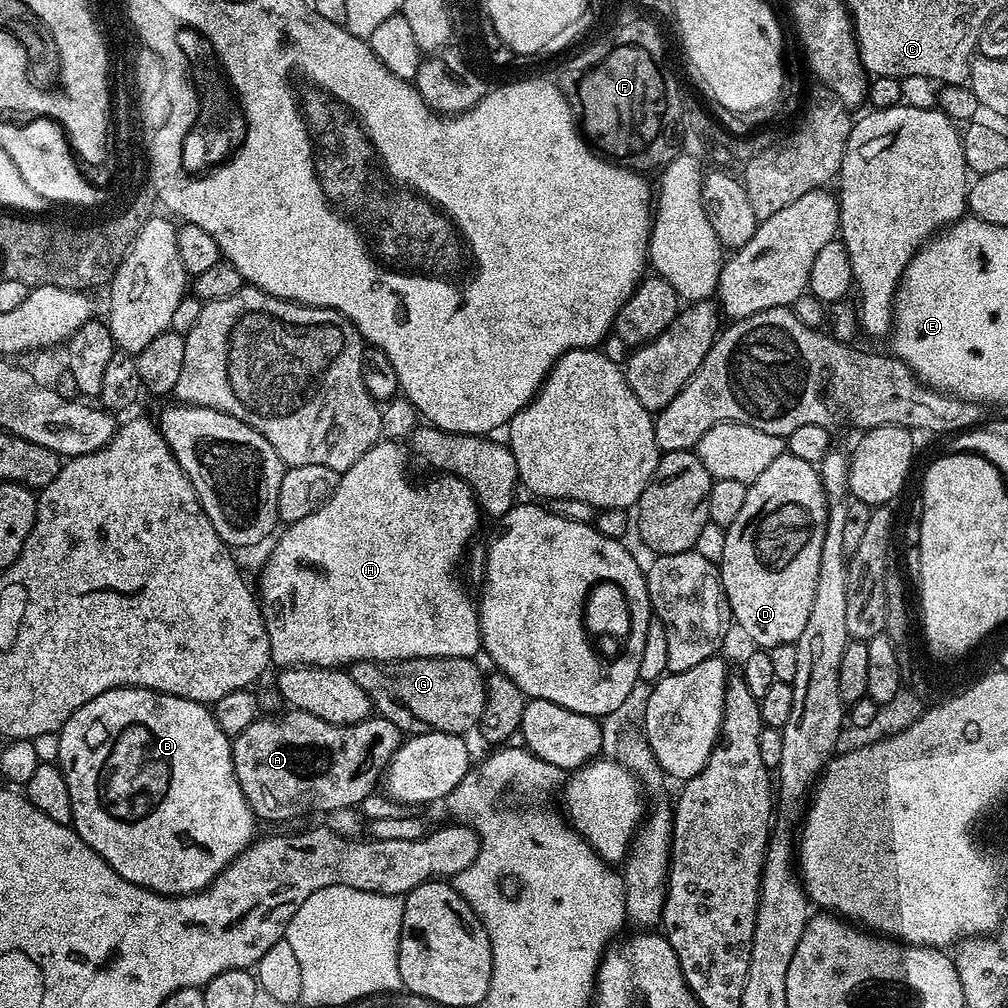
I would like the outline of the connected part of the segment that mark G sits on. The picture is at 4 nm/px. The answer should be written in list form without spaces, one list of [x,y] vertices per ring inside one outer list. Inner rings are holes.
[[[422,658],[421,660],[394,660],[390,664],[379,664],[377,660],[363,660],[357,664],[351,665],[350,671],[354,682],[358,682],[358,686],[362,686],[362,690],[368,696],[373,709],[379,715],[384,716],[390,722],[394,722],[394,726],[398,726],[401,733],[417,736],[423,732],[445,732],[446,734],[461,735],[465,732],[471,732],[479,725],[482,718],[482,710],[486,706],[486,676],[480,673],[480,668],[476,665],[477,661],[472,658]]]

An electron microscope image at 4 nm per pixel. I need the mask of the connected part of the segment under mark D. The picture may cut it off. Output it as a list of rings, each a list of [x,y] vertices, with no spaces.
[[[787,454],[774,458],[756,481],[748,485],[742,511],[725,531],[726,550],[722,550],[718,567],[735,627],[740,627],[756,643],[753,645],[767,650],[779,644],[795,644],[802,630],[806,630],[810,609],[814,607],[814,586],[818,586],[827,517],[828,499],[817,465],[802,462],[802,458]]]

